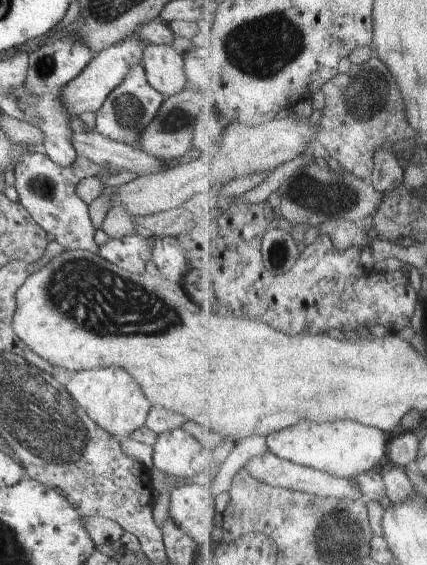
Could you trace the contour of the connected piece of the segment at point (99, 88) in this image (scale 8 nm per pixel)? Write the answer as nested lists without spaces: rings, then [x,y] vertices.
[[[130,36],[115,45],[95,53],[92,60],[86,65],[86,68],[74,80],[68,82],[64,86],[64,90],[62,90],[62,102],[64,102],[66,110],[68,110],[68,114],[79,117],[84,112],[100,110],[104,100],[108,98],[112,91],[118,88],[119,84],[124,80],[124,76],[130,72],[130,68],[142,63],[146,44],[147,42],[142,42],[135,36]]]

